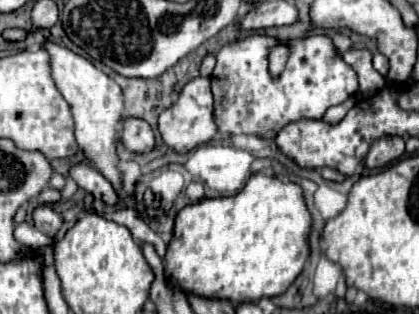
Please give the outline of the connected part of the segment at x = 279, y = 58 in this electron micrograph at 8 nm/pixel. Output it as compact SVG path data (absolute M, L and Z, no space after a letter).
M275 46L269 54L269 70L273 76L279 76L283 72L283 66L287 62L287 46Z

